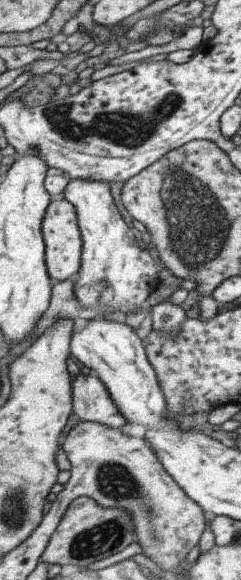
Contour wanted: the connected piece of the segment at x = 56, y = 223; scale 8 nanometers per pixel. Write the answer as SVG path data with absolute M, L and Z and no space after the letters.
M63 198L48 202L41 219L41 236L45 245L43 254L49 279L64 281L71 278L78 271L81 254L81 237L73 205Z

